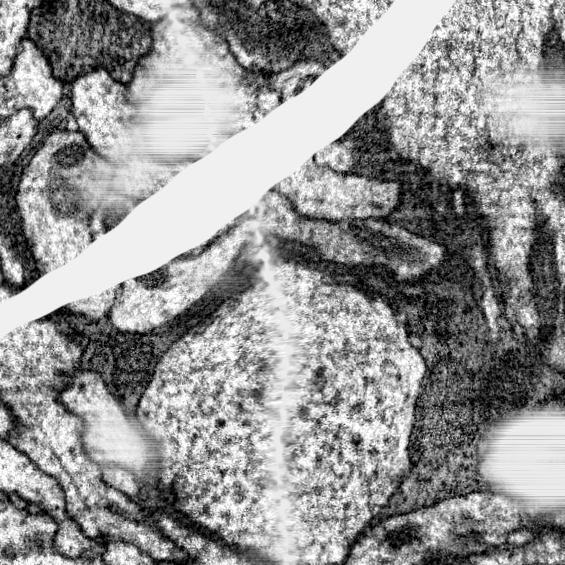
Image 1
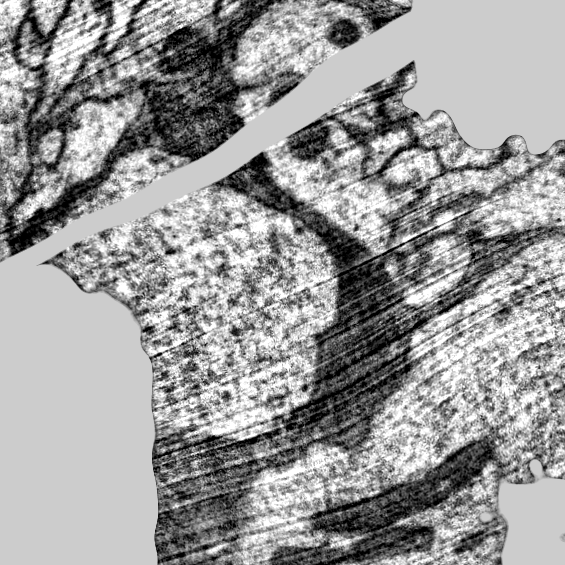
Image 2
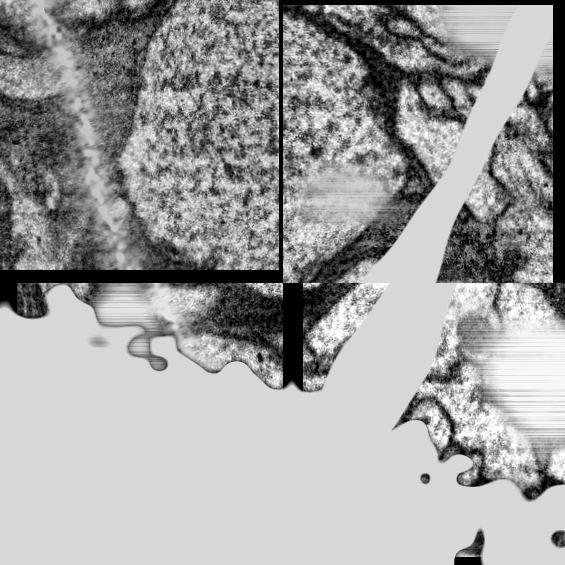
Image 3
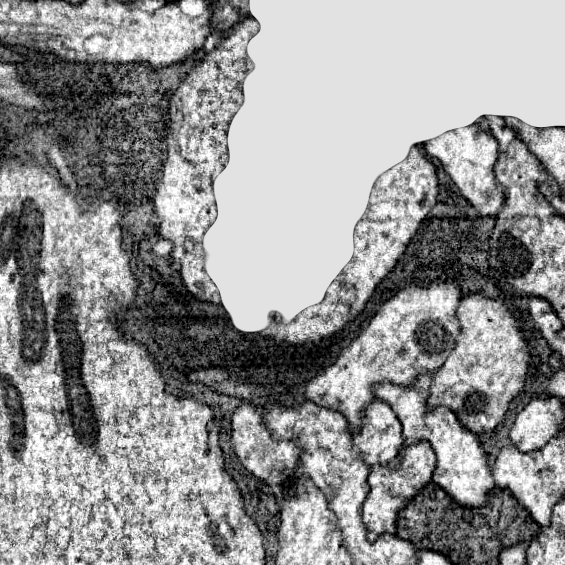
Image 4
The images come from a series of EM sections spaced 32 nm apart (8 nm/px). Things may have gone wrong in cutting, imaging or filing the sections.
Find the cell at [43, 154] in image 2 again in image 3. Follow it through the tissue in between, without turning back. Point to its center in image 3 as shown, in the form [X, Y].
[434, 97]

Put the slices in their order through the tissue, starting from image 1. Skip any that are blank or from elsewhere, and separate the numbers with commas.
1, 3, 4, 2

